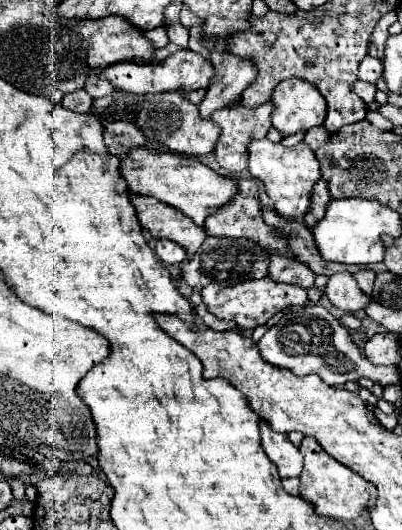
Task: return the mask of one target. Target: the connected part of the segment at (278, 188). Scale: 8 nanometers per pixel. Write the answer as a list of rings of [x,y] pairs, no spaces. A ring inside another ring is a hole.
[[[268,139],[252,141],[248,145],[248,171],[254,179],[264,183],[268,197],[274,203],[278,215],[288,219],[304,217],[310,209],[310,189],[314,189],[314,181],[320,175],[320,161],[316,159],[314,151],[302,141],[296,147],[282,147]]]

